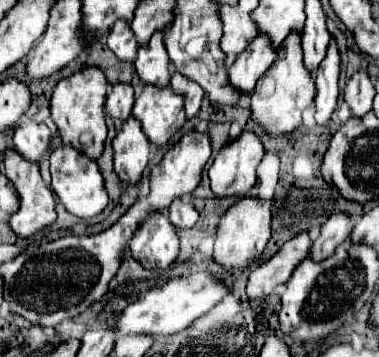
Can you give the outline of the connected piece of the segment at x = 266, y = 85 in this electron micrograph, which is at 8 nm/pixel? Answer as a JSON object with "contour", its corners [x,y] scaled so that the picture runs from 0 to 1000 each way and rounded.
{"contour":[[[781,84],[739,123],[734,162],[723,179],[686,213],[675,246],[665,258],[665,331],[712,375],[755,375],[781,364],[797,347],[797,314],[823,291],[834,269],[834,230],[828,202],[807,196],[797,168],[792,101]]]}

